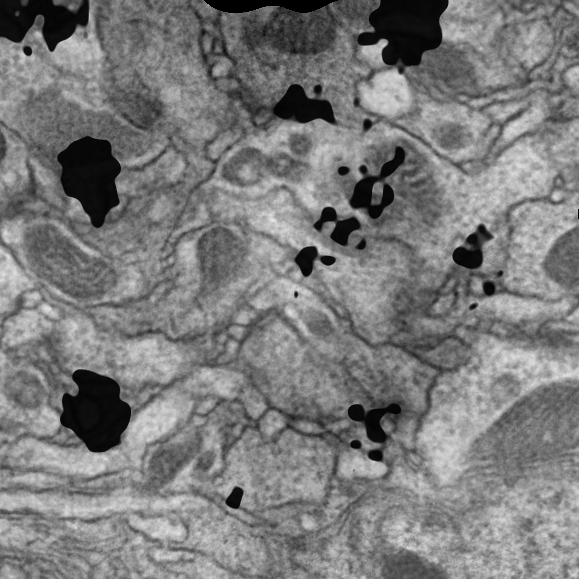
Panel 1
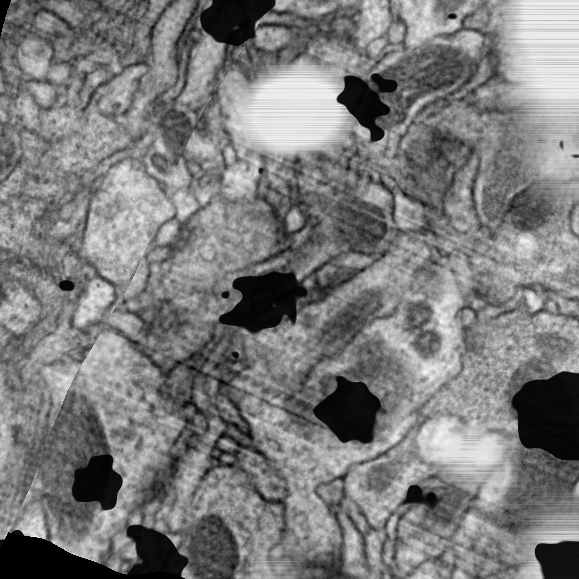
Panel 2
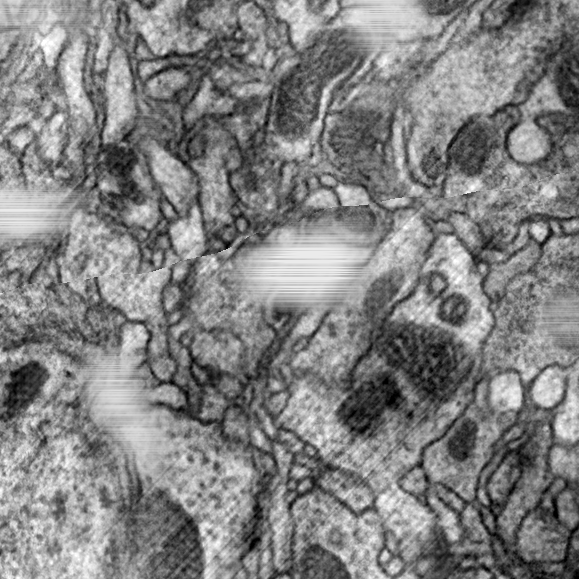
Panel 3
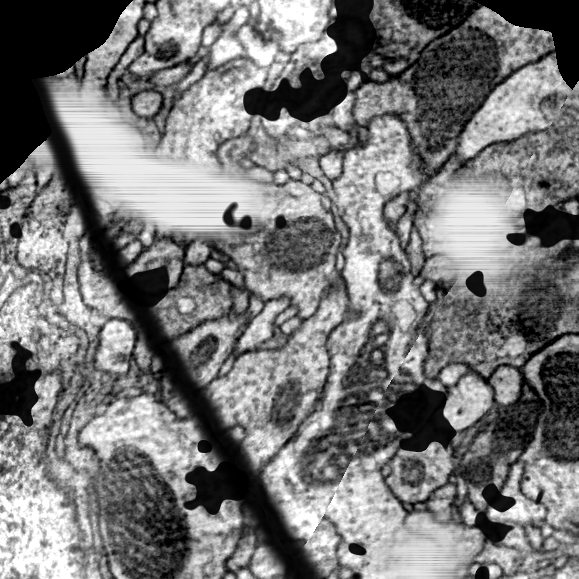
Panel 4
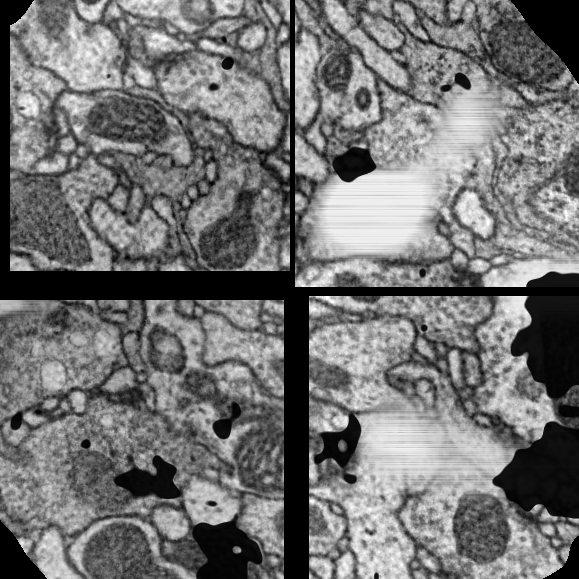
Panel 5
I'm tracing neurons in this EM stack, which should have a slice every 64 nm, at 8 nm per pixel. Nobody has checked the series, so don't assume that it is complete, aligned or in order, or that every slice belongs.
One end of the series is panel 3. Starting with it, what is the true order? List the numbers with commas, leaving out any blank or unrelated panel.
3, 2, 1, 5, 4

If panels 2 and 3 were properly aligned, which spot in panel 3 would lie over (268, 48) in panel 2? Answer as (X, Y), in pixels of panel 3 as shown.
(165, 95)

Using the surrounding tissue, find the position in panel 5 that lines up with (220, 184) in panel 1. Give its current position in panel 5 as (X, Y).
(158, 320)

